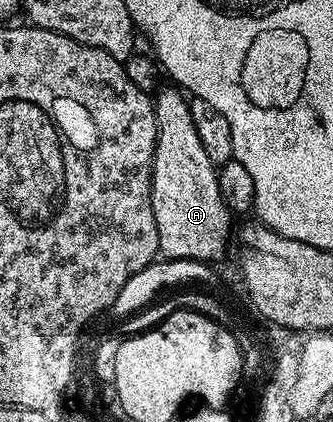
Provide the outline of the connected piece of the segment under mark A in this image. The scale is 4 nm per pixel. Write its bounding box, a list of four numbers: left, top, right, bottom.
[150,86,232,262]

